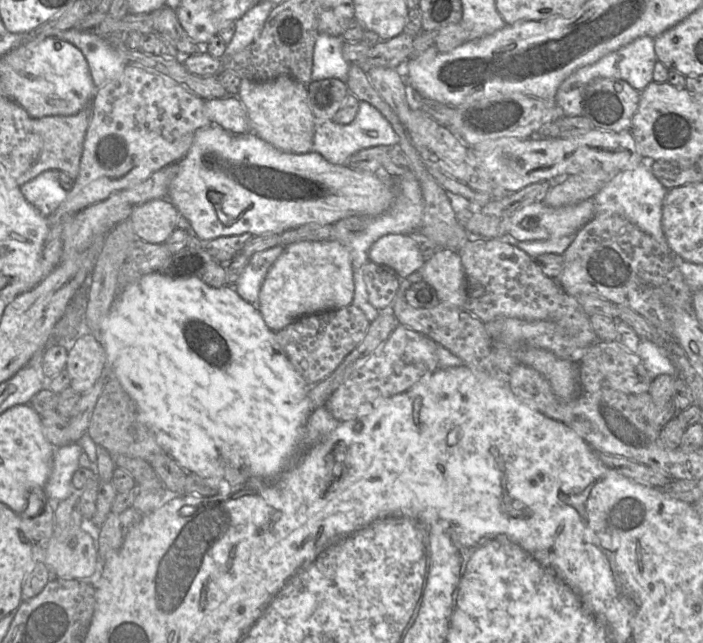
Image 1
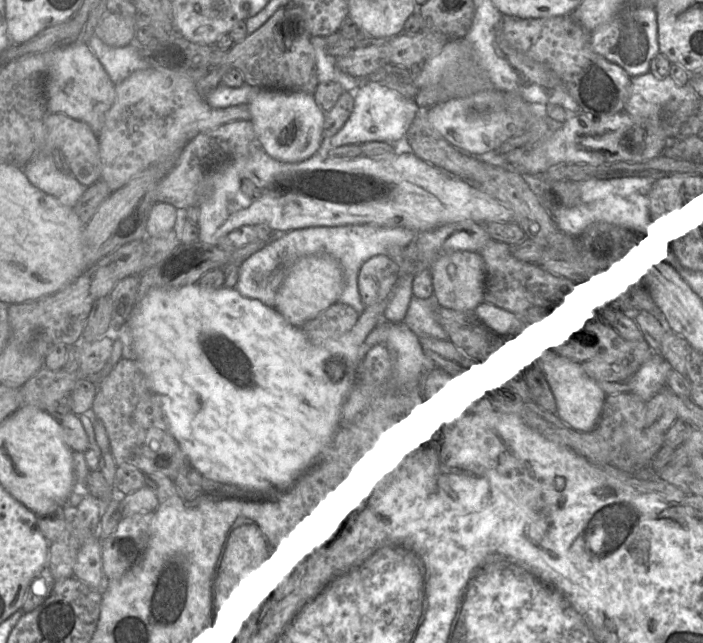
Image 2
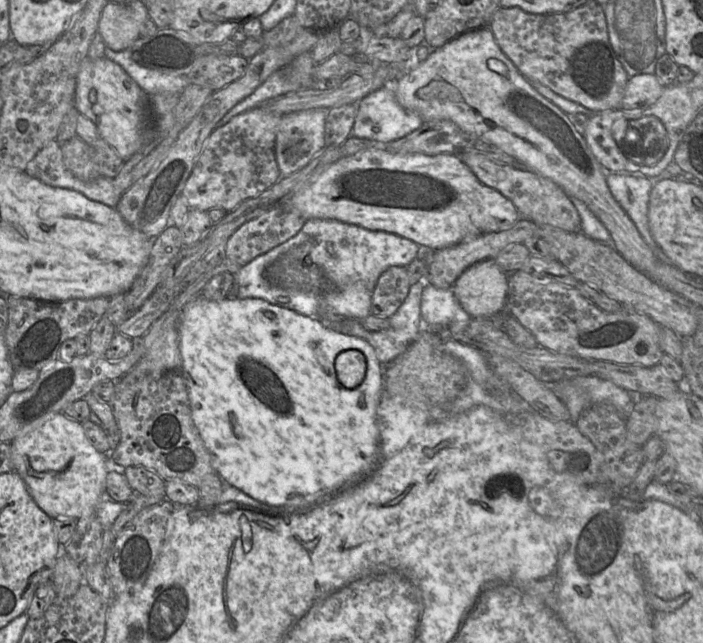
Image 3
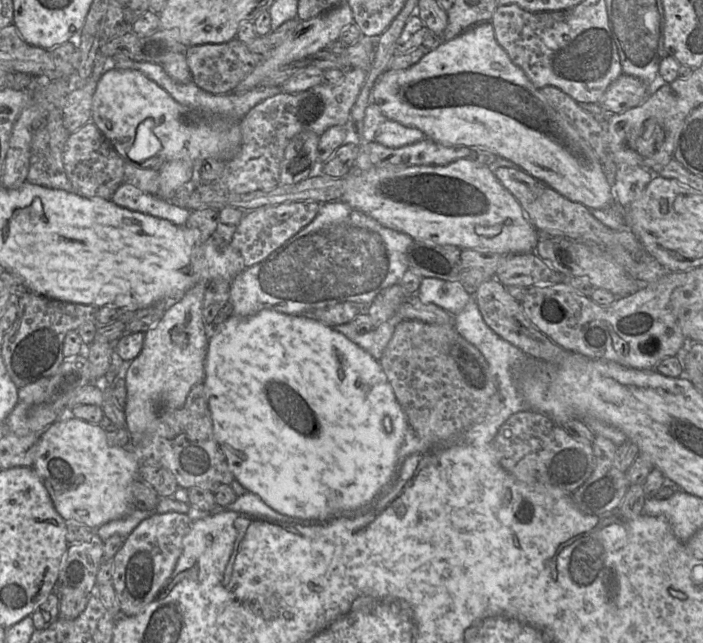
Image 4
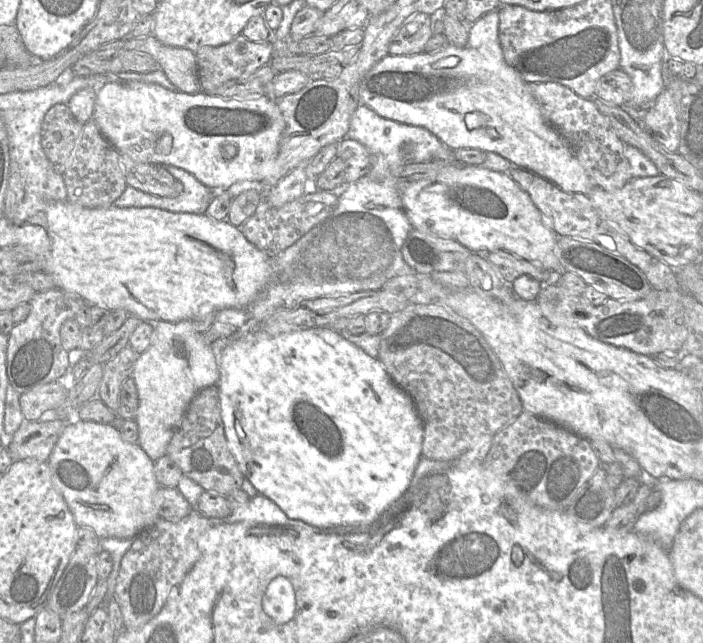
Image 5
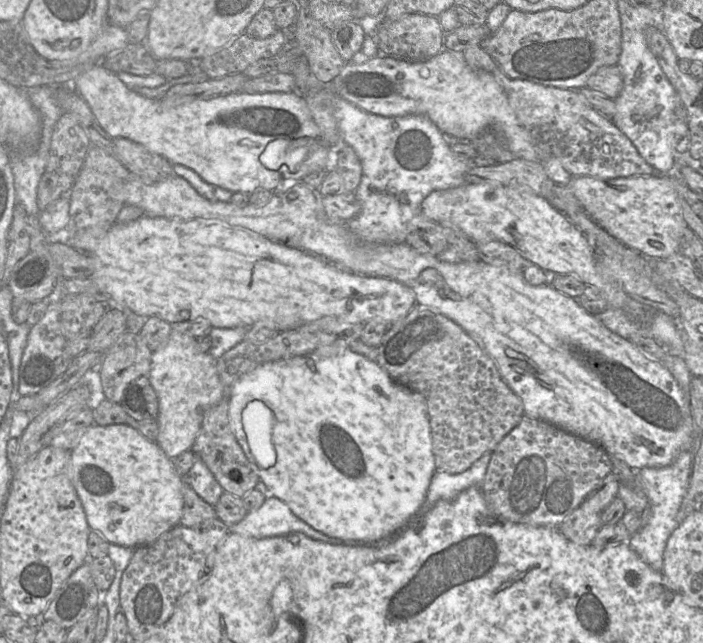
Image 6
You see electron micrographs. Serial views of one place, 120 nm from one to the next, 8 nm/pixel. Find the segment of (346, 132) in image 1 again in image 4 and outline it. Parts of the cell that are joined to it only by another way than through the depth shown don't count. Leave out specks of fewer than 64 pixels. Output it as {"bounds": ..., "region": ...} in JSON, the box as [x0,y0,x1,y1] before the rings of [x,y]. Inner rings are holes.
{"bounds":[362,102,425,148],"region":[[[373,102],[365,109],[362,132],[364,142],[377,142],[389,148],[399,148],[425,137],[419,129],[387,118]]]}

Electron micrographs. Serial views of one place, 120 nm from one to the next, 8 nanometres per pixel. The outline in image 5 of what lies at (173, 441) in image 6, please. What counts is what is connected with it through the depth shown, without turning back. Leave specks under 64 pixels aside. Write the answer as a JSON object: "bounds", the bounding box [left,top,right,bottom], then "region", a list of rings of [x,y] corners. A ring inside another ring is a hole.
{"bounds":[131,319,219,462],"region":[[[182,319],[151,323],[154,324],[151,343],[139,355],[131,377],[136,384],[139,397],[137,414],[134,419],[138,425],[139,432],[137,444],[154,462],[166,455],[172,436],[195,395],[206,387],[217,385],[219,380],[219,358],[215,356],[212,346],[203,340],[202,334],[195,330],[193,320]]]}

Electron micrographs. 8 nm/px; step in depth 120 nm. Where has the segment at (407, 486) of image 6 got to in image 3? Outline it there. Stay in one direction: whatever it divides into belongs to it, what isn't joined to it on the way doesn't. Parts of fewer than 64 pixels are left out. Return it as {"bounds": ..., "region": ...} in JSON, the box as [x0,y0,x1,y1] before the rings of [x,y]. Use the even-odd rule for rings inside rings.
{"bounds":[179,296,384,515],"region":[[[199,296],[182,310],[179,321],[179,352],[179,371],[186,381],[192,418],[212,457],[213,467],[225,485],[238,488],[265,507],[288,515],[291,511],[287,509],[308,507],[322,497],[329,497],[328,495],[354,484],[377,469],[381,458],[377,408],[384,388],[384,370],[374,348],[366,340],[337,332],[317,317],[299,314],[261,298],[225,298],[214,301]],[[347,350],[358,350],[366,359],[365,377],[354,389],[343,387],[335,371],[337,356]]]}

